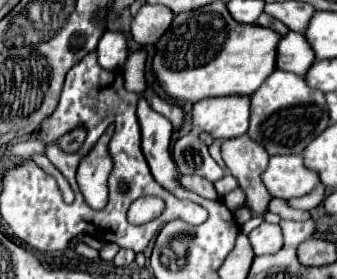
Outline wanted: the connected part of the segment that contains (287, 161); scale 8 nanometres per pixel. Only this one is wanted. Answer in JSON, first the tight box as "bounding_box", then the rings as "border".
{"bounding_box":[261,154,319,200],"border":[[[301,154],[273,156],[261,178],[269,194],[283,200],[305,196],[319,184],[319,174],[303,166]]]}

